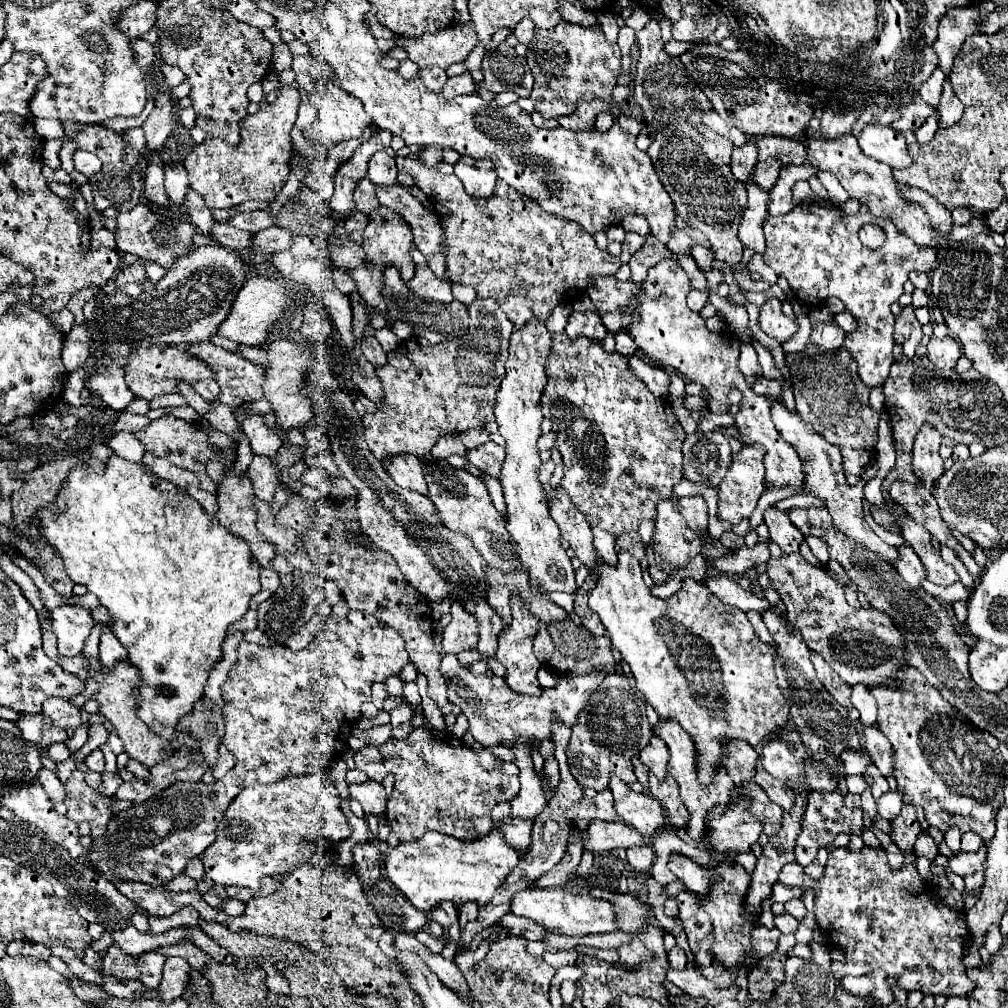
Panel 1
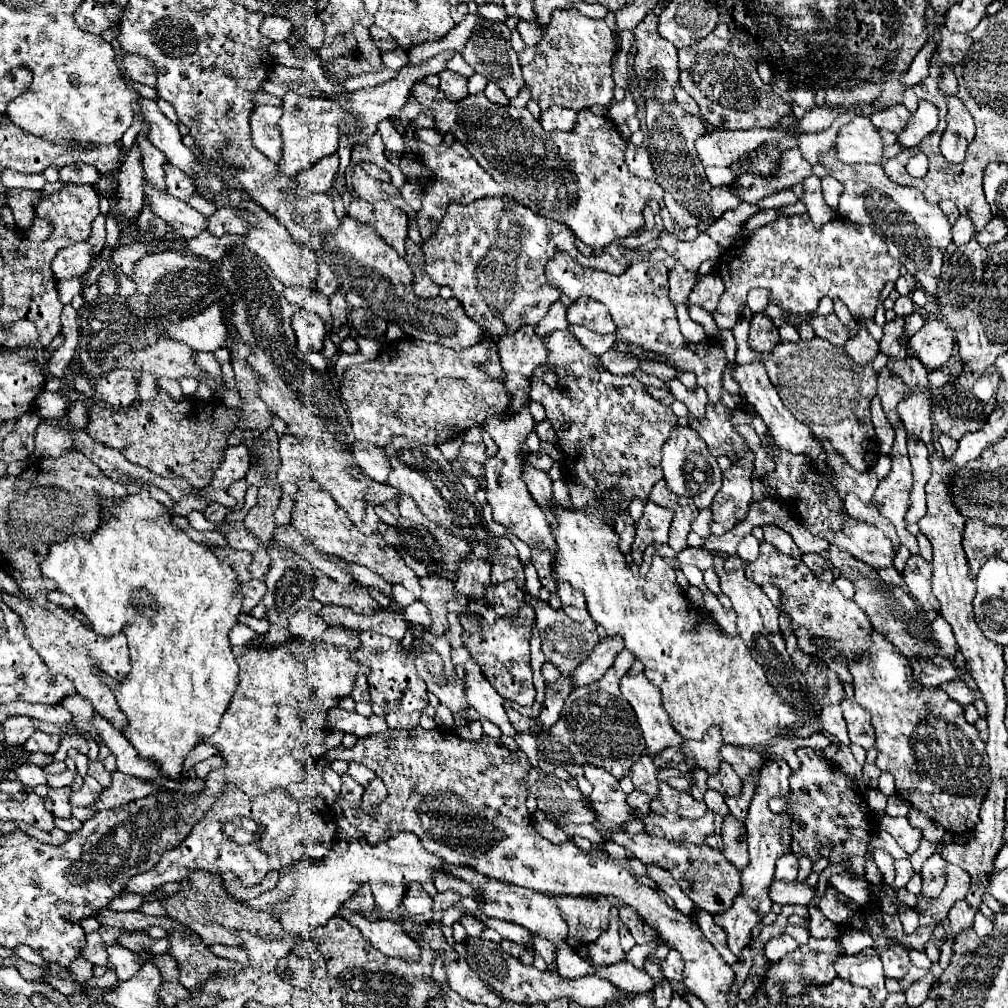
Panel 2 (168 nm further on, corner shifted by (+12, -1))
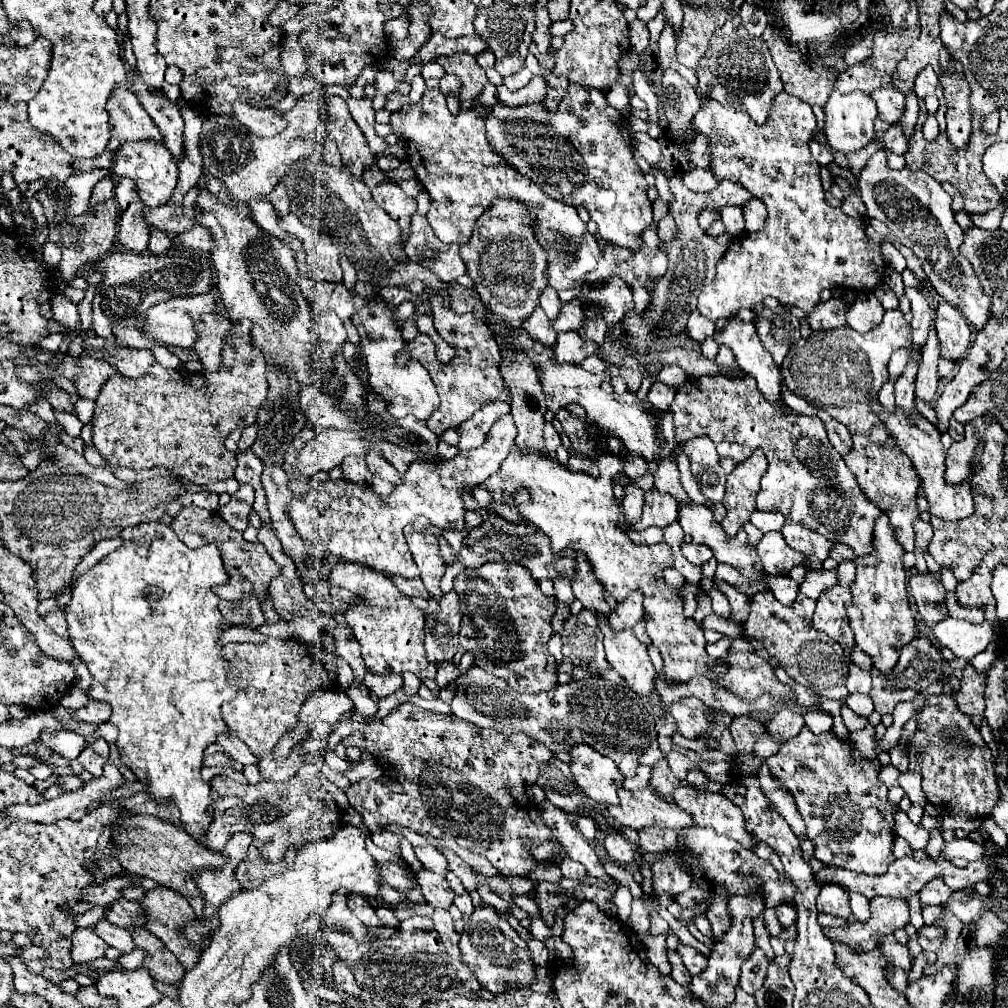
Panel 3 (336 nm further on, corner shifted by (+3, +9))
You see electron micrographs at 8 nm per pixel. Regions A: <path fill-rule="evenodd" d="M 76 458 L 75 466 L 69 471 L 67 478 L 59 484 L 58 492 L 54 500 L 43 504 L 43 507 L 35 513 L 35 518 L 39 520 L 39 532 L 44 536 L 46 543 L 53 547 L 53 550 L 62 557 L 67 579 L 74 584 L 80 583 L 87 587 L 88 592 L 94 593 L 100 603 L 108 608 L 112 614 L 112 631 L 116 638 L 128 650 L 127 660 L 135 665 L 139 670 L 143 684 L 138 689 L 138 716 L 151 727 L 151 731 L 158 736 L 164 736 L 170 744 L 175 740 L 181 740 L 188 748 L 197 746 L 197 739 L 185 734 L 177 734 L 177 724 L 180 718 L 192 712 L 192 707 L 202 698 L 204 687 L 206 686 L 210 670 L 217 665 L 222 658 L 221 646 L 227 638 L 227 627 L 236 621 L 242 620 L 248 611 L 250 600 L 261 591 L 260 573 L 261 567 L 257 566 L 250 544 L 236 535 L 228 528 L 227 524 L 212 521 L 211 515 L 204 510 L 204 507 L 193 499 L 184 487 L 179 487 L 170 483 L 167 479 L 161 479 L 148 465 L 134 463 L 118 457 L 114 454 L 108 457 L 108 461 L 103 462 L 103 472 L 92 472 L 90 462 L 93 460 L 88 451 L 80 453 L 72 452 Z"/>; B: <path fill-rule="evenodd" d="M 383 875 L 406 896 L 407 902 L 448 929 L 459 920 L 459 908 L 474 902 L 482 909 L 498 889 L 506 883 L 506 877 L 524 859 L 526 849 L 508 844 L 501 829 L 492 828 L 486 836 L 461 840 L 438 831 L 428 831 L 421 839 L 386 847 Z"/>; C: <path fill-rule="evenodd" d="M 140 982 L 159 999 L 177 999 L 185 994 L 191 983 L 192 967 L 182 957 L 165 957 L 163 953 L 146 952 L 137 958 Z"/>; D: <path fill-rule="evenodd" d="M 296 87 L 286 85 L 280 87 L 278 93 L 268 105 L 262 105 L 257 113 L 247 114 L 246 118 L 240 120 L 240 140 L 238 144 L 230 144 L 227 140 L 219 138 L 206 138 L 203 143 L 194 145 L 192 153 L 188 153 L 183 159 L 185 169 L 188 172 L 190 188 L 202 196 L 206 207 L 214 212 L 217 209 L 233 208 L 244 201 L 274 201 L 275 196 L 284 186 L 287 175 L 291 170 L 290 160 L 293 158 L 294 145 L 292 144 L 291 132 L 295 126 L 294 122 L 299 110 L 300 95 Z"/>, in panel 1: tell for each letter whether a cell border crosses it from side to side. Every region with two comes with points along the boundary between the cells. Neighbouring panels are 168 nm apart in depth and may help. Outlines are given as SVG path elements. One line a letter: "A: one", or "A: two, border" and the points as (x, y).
A: one
B: two, border (457, 909), (449, 901), (443, 901), (430, 913)
C: two, border (166, 957), (160, 975), (156, 993)
D: one

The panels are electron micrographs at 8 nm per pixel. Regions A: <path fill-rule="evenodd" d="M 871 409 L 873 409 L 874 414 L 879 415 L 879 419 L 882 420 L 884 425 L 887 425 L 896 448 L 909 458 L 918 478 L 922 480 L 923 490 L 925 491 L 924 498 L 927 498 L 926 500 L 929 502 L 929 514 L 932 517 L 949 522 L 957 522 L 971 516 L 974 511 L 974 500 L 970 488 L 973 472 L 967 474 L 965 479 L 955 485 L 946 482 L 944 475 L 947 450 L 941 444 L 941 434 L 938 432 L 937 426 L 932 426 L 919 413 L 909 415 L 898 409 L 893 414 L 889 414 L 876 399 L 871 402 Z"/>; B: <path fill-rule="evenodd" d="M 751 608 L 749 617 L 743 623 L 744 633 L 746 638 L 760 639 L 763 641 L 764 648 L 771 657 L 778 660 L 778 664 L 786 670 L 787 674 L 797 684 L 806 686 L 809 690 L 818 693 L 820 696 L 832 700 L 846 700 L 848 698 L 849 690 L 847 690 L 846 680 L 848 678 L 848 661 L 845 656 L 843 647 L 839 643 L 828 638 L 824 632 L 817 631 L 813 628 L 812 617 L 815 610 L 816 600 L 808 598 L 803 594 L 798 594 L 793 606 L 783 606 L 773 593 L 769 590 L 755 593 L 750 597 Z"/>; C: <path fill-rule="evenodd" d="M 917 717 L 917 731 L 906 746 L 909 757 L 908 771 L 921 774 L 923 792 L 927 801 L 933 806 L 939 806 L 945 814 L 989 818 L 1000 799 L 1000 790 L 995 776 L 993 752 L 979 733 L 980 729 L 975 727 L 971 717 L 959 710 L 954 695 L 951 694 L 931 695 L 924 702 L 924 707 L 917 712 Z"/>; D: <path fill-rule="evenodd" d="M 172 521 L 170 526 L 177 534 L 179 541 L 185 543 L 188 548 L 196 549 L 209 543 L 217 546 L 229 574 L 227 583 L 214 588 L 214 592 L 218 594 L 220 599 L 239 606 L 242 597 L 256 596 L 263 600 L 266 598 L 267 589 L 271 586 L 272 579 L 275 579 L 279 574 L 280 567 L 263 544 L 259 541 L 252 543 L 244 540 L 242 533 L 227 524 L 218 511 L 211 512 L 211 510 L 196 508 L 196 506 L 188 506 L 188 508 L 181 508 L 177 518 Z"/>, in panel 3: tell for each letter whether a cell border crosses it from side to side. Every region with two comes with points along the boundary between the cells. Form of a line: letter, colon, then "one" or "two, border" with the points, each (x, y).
A: one
B: one
C: one
D: one

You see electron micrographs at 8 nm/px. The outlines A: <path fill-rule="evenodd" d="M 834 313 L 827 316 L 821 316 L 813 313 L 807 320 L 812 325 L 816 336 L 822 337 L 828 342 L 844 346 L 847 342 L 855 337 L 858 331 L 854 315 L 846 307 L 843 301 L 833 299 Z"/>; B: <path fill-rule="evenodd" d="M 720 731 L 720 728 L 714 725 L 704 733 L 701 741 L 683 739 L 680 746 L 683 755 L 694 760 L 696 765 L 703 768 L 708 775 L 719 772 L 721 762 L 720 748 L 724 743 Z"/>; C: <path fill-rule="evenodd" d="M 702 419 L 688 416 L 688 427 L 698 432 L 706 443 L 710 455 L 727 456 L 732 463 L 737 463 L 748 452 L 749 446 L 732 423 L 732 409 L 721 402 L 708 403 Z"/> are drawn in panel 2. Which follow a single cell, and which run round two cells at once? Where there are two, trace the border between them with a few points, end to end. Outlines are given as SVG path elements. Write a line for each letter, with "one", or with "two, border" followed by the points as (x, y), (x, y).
A: two, border (833, 314), (844, 324), (855, 333)
B: one
C: one

